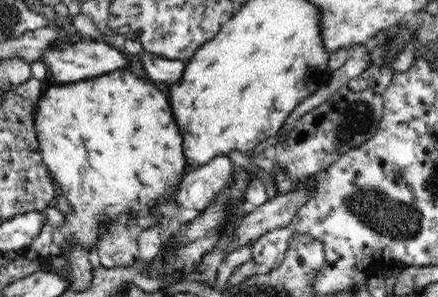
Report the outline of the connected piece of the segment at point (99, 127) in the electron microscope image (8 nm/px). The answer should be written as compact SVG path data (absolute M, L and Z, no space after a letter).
M129 70L107 72L77 83L61 83L49 86L42 94L36 112L37 139L41 160L57 184L59 193L68 198L74 214L48 214L51 228L51 246L66 246L70 242L92 246L112 221L126 216L136 218L140 210L150 210L160 196L172 198L178 180L190 172L190 163L184 153L184 135L176 113L165 91L161 91L148 79L134 75Z

